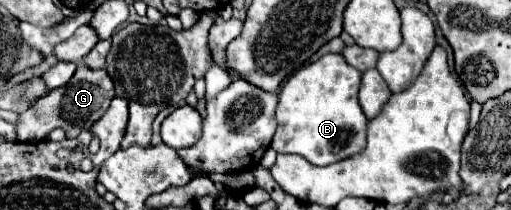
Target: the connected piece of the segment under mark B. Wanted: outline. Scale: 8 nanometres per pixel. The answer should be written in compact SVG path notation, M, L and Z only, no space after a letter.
M325 54L294 72L279 92L277 132L271 148L277 154L299 154L317 166L357 154L365 148L367 136L367 116L357 100L359 82L361 72L349 66L341 54Z

